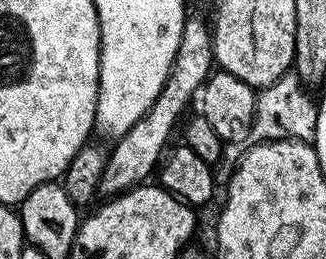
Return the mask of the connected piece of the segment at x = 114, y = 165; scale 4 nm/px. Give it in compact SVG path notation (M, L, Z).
M195 17L188 18L181 33L181 45L177 45L177 57L173 61L171 72L161 93L157 93L157 101L153 101L153 105L149 105L145 117L141 117L141 121L137 121L137 125L133 125L133 129L129 129L129 133L114 140L112 147L115 148L106 152L107 161L104 172L101 173L98 188L100 196L122 195L123 192L131 191L134 187L144 186L150 180L147 178L150 175L152 178L156 174L157 168L164 158L165 148L172 142L172 140L170 141L171 133L174 129L176 132L177 124L184 118L183 110L186 109L194 95L196 98L197 92L207 82L212 74L214 63L215 54L213 53L210 26L206 22L203 24Z

